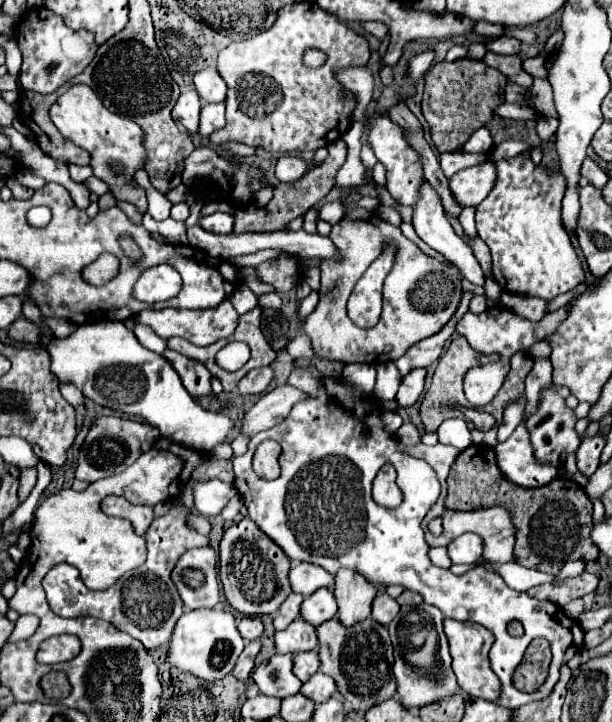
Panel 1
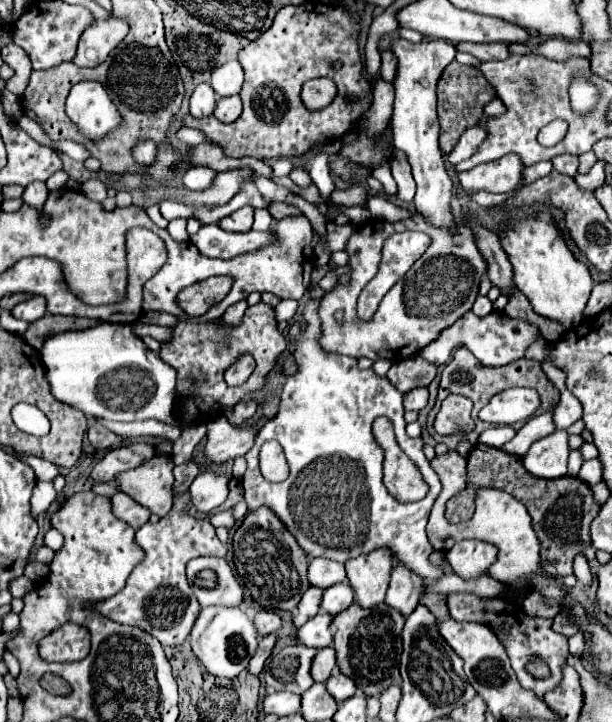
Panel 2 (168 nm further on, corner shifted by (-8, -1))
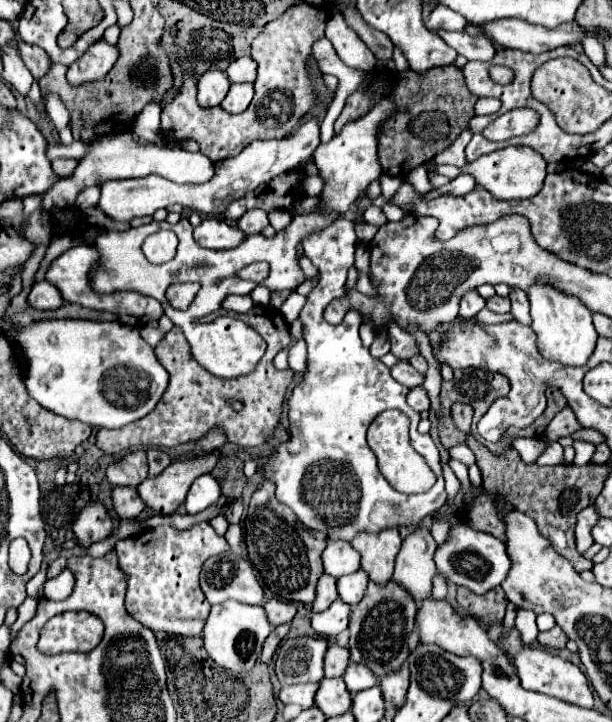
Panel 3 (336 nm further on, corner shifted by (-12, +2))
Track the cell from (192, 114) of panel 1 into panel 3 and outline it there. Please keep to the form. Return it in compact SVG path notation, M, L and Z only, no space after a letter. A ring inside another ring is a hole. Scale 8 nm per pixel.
M206 71L198 79L198 105L200 107L216 107L222 103L230 89L230 81L224 71Z

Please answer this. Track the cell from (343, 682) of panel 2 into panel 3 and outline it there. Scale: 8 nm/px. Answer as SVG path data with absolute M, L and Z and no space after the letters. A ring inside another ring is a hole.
M350 663L342 679L344 679L346 689L348 689L350 695L356 695L358 691L368 689L376 683L376 677L364 665L358 665L358 663Z

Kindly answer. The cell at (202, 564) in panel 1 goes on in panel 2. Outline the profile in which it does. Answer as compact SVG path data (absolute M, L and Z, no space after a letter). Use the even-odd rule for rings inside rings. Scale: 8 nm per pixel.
M194 558L188 562L188 582L200 606L240 606L244 600L244 584L234 576L226 558Z

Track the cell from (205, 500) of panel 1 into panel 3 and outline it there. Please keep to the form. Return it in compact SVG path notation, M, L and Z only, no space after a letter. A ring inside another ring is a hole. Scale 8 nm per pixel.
M200 475L188 491L188 497L186 497L186 503L184 503L186 513L204 511L212 503L216 503L220 499L220 495L222 495L220 483L212 475Z

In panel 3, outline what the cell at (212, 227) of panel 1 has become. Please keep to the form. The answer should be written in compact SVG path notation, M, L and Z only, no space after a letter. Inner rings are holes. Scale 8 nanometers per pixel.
M250 209L240 219L236 219L236 227L248 235L260 233L268 225L268 217L262 209Z

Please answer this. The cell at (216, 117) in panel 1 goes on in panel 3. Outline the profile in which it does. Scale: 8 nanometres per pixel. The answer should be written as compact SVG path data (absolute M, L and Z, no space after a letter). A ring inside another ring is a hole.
M244 83L244 85L232 85L228 95L224 97L224 101L220 103L220 107L228 113L242 113L248 109L250 101L252 101L254 89L252 83Z

